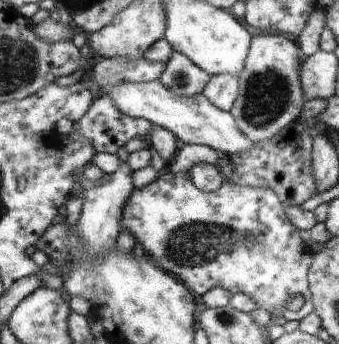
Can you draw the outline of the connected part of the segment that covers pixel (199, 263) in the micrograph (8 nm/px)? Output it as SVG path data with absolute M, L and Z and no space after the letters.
M169 171L161 174L159 178L156 178L151 184L145 186L145 188L133 189L131 191L120 212L120 228L121 230L126 228L127 232L134 236L136 242L139 242L143 246L143 250L148 259L157 264L166 273L171 274L177 280L181 281L189 291L195 292L197 296L203 296L212 288L221 287L227 289L231 294L243 293L244 295L250 296L258 308L268 310L272 314L274 308L277 308L277 306L279 308L285 306L289 298L301 294L303 296L303 306L297 311L284 308L283 314L281 315L287 321L297 320L299 322L302 318L314 312L312 294L308 285L308 270L312 261L313 252L301 239L300 230L288 219L285 208L286 206L282 204L278 196L269 188L253 189L245 187L245 185L238 185L237 183L224 180L223 184L215 192L206 193L193 184L189 173L173 173Z

